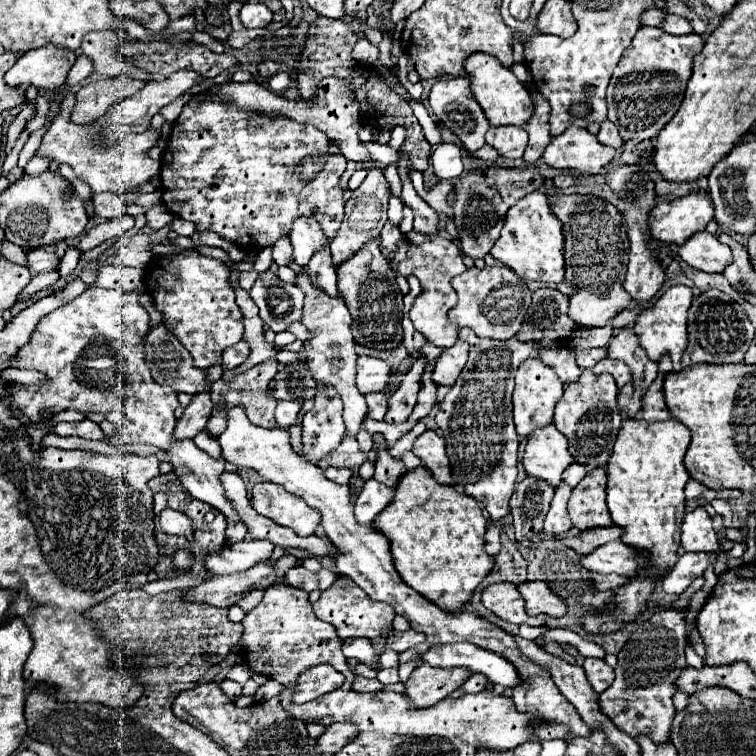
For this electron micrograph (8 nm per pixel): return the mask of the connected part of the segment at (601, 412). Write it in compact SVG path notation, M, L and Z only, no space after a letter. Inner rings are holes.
M589 369L583 371L573 387L565 389L565 395L555 407L555 427L569 439L569 451L577 463L583 463L587 469L601 467L609 461L617 433L621 429L621 411L617 407L617 385L611 375L595 377Z

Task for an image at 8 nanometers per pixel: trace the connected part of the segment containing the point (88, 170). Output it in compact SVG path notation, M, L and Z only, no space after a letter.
M67 95L61 103L61 113L53 119L49 131L43 137L43 143L37 151L37 155L47 157L47 159L57 159L59 163L67 163L73 167L73 171L85 181L89 183L89 187L93 189L93 193L103 193L103 191L111 191L117 195L127 193L133 187L139 187L147 181L151 181L153 177L159 175L161 171L161 163L153 161L147 151L151 147L155 147L159 133L161 133L161 125L165 123L165 119L161 115L155 115L155 123L149 127L149 131L141 133L141 135L127 135L125 139L121 139L121 143L117 147L105 149L99 143L99 127L97 123L91 125L75 125L69 123L69 111L73 111L73 103L75 97Z

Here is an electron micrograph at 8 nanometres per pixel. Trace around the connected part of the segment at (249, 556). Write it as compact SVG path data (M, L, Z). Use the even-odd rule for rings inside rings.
M241 541L235 545L225 545L221 551L205 555L205 569L213 575L231 575L241 573L259 563L261 559L271 557L271 543L269 541Z

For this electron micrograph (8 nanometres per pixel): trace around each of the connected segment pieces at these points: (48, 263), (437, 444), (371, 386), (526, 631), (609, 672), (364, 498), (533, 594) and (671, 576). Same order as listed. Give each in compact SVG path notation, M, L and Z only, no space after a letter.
M31 249L31 251L27 251L27 269L31 271L33 277L39 273L45 273L45 271L57 271L59 257L45 249Z
M425 431L413 447L413 453L423 461L423 467L431 471L431 475L441 485L455 485L451 479L449 459L445 455L445 439L439 437L435 431Z
M359 357L357 359L357 389L361 395L383 391L389 379L389 365L381 359L373 357Z
M521 625L519 627L519 635L523 639L531 639L531 641L535 641L537 637L541 637L545 631L547 631L547 627L529 627L529 625Z
M585 659L583 669L585 669L585 675L587 675L591 687L595 689L595 693L603 693L615 679L613 669L603 659Z
M369 479L355 501L355 515L359 523L373 523L375 517L395 499L391 487Z
M531 581L519 585L521 595L527 603L527 613L529 615L539 615L545 613L549 617L563 617L567 613L565 601L549 589L547 583L543 581Z
M683 553L677 561L677 565L673 567L673 571L669 571L661 583L663 583L663 591L665 593L675 593L681 595L685 593L685 589L693 583L693 579L701 577L703 571L713 565L709 561L709 555L701 555L701 553Z

